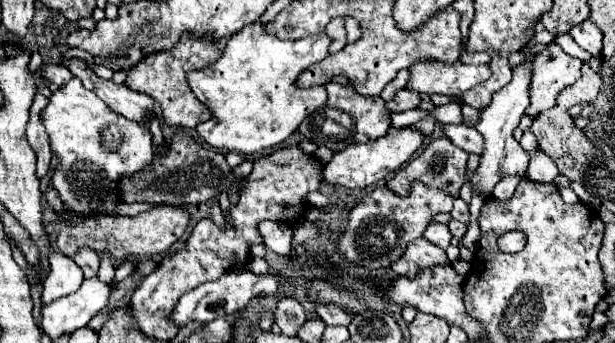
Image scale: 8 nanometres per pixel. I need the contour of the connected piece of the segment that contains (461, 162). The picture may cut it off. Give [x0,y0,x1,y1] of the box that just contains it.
[386,136,468,198]

